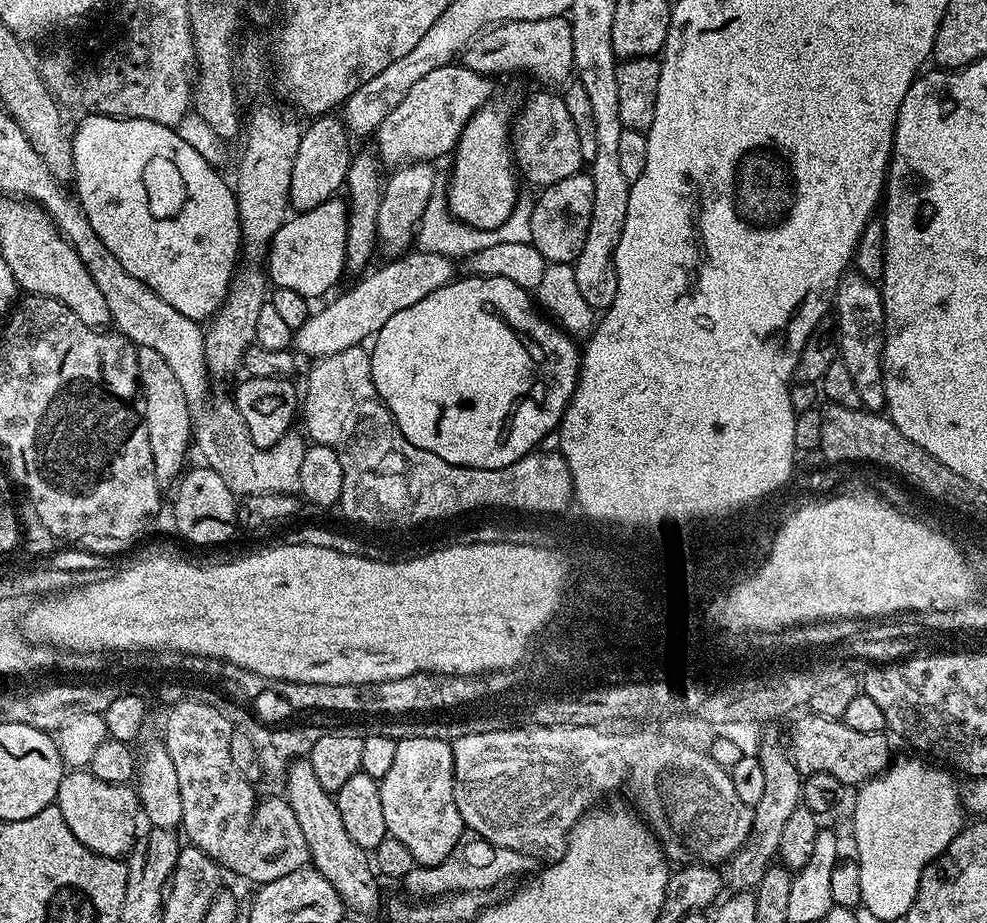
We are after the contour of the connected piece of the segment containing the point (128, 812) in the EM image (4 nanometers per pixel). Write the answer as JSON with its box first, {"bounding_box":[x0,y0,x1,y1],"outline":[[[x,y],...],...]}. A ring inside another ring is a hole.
{"bounding_box":[55,770,138,857],"outline":[[[72,770],[62,778],[55,803],[59,804],[74,838],[100,856],[123,857],[136,836],[138,797],[135,787],[127,783],[111,784],[90,770]]]}

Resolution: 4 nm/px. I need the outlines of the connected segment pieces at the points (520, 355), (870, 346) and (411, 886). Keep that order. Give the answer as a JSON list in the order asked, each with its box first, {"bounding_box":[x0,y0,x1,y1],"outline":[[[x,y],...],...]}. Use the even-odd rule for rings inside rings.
[{"bounding_box":[371,274,582,468],"outline":[[[468,274],[465,280],[453,279],[451,284],[434,290],[434,294],[426,294],[422,302],[414,302],[414,306],[406,306],[406,310],[398,310],[386,326],[377,332],[374,343],[371,345],[372,377],[378,394],[384,399],[384,404],[392,411],[392,417],[396,419],[396,425],[402,430],[402,434],[414,446],[422,450],[430,450],[438,454],[438,458],[446,458],[446,462],[457,464],[463,468],[505,468],[514,462],[518,462],[529,452],[537,451],[541,447],[540,439],[559,429],[564,411],[572,402],[572,395],[576,389],[576,382],[580,375],[582,363],[581,353],[572,345],[573,337],[568,332],[561,330],[547,315],[536,313],[537,305],[534,303],[530,292],[522,286],[515,285],[513,281],[502,277],[477,276]]]},{"bounding_box":[834,274,885,413],"outline":[[[845,274],[840,280],[840,284],[836,288],[834,297],[834,316],[838,321],[838,330],[840,326],[840,350],[838,349],[838,359],[846,366],[846,370],[850,370],[850,378],[854,378],[854,390],[858,390],[858,398],[861,405],[871,413],[879,413],[885,407],[884,403],[884,298],[879,287],[876,288],[872,284],[868,284],[868,280],[864,276],[852,276],[853,274]]]},{"bounding_box":[402,839,514,898],"outline":[[[465,839],[457,844],[456,849],[442,863],[429,868],[418,866],[414,870],[410,870],[410,874],[404,876],[402,887],[410,895],[416,896],[412,898],[439,898],[454,892],[484,894],[487,893],[487,888],[502,883],[508,876],[508,863],[514,859],[513,853],[507,848],[497,848],[489,840],[471,839]]]}]

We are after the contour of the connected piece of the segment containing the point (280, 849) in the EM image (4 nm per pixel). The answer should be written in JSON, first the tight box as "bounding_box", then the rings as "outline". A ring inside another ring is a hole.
{"bounding_box":[162,698,309,886],"outline":[[[185,698],[167,709],[162,743],[178,773],[183,835],[192,839],[191,847],[202,849],[221,869],[229,868],[253,880],[256,886],[269,884],[309,863],[306,838],[287,799],[272,796],[256,808],[253,781],[242,778],[230,759],[234,725],[219,710],[217,705],[207,704],[200,698]]]}

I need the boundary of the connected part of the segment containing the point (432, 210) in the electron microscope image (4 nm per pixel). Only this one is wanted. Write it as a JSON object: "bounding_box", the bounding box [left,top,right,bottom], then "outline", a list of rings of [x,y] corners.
{"bounding_box":[416,178,533,260],"outline":[[[438,178],[432,191],[430,202],[427,203],[424,211],[424,219],[422,225],[417,231],[416,246],[421,252],[440,253],[448,256],[453,260],[469,257],[471,254],[482,251],[488,246],[502,242],[513,243],[532,243],[533,231],[530,227],[530,218],[532,217],[532,204],[524,200],[517,201],[515,207],[512,208],[510,218],[500,228],[475,228],[469,223],[455,217],[448,205],[447,183]]]}

